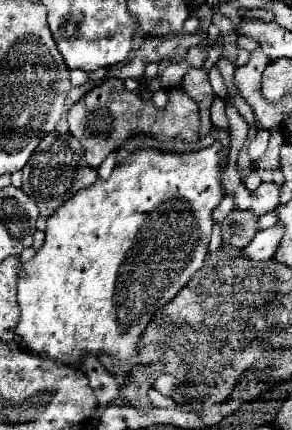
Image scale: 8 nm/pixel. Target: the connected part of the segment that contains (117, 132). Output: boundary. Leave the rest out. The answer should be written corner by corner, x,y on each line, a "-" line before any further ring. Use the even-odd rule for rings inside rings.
106,79
88,91
78,103
68,111
70,133
82,143
86,161
92,167
98,167
106,155
120,147
120,143
132,133
150,133
156,137
180,137
194,141
198,137
198,105
180,89
168,89
168,105
164,109
154,107
152,101
142,101
136,91
126,91
120,79

